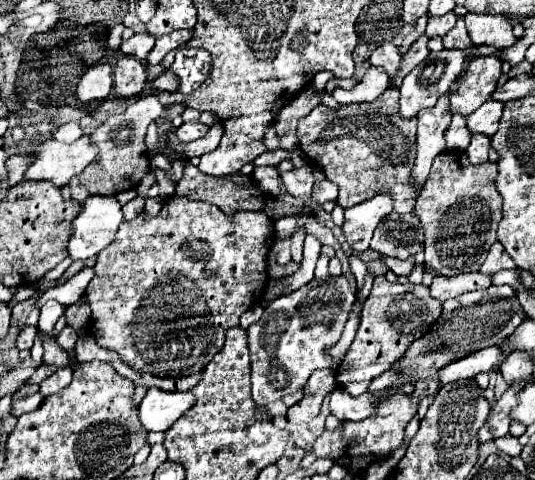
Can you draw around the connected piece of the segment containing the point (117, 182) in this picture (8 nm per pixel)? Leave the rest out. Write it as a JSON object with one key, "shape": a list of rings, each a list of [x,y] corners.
{"shape":[[[147,95],[137,99],[135,103],[131,103],[123,113],[109,117],[93,135],[91,141],[95,145],[99,145],[99,159],[95,159],[95,163],[87,165],[87,169],[83,169],[79,175],[75,175],[75,179],[69,183],[71,185],[71,197],[75,201],[85,201],[91,195],[117,195],[121,191],[127,189],[135,189],[141,179],[149,173],[149,157],[147,157],[147,149],[145,149],[145,133],[151,121],[159,119],[159,117],[175,117],[182,114],[186,106],[183,104],[171,103],[171,105],[163,105],[155,95]]]}

